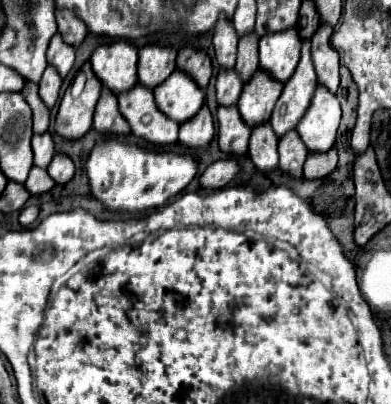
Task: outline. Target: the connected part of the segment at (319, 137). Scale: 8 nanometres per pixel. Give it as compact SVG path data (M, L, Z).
M325 85L315 89L309 109L297 123L297 133L311 153L323 153L335 145L337 127L341 121L341 105Z

